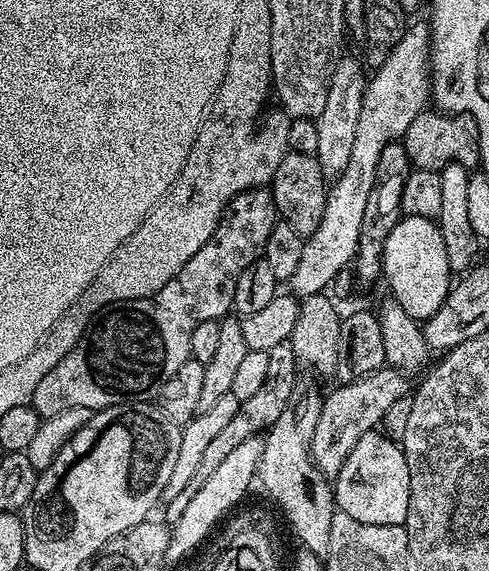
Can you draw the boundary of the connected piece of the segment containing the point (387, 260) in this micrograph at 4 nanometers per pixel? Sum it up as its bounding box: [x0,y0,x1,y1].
[382,216,454,320]

